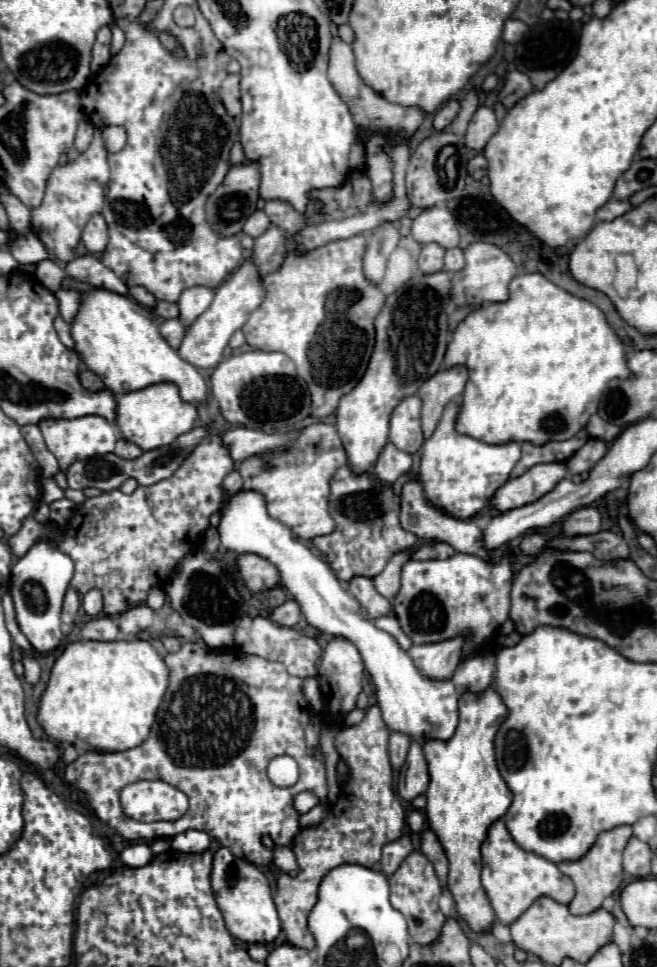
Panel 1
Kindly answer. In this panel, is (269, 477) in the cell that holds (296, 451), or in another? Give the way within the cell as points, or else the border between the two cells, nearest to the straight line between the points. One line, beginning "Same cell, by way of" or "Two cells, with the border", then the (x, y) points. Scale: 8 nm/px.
Same cell, by way of (285, 469)

